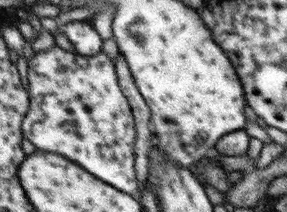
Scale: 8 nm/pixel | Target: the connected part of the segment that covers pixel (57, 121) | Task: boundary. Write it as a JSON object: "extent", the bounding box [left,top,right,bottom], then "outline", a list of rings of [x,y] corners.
{"extent":[21,45,139,194],"outline":[[[55,45],[27,57],[27,63],[29,109],[21,124],[23,138],[30,140],[36,149],[66,156],[96,178],[124,190],[126,194],[136,194],[139,186],[134,162],[136,125],[131,106],[119,85],[115,62],[103,51],[94,56],[84,56]]]}

